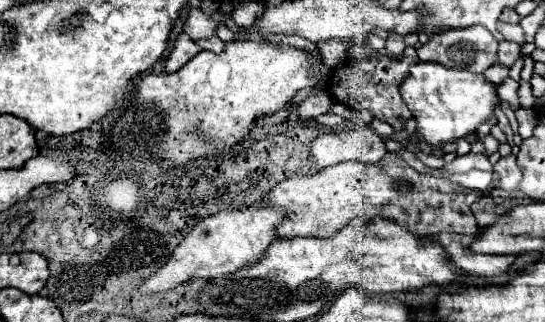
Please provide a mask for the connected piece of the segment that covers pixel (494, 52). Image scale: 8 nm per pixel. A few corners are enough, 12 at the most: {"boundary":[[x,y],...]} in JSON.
{"boundary":[[482,25],[434,33],[420,61],[486,71],[498,41]]}

